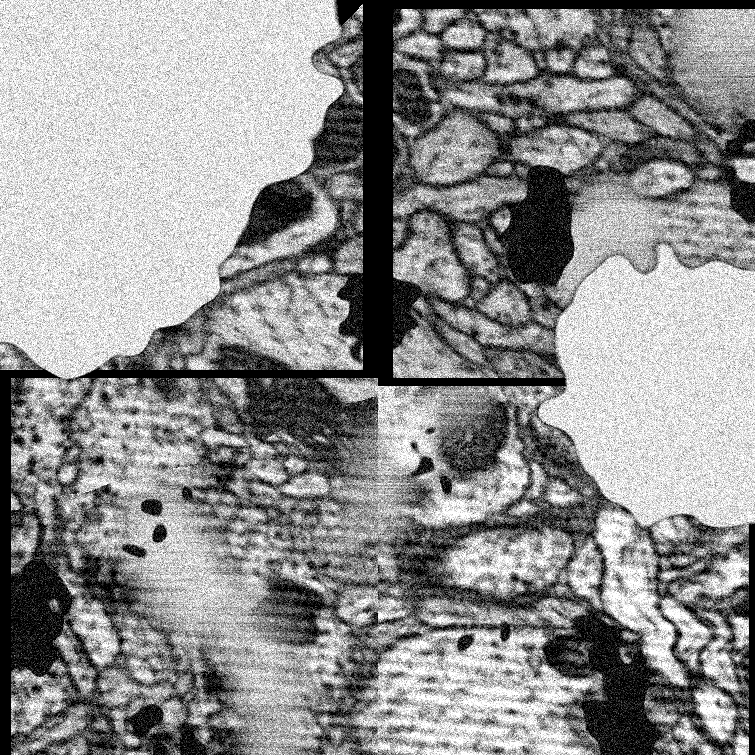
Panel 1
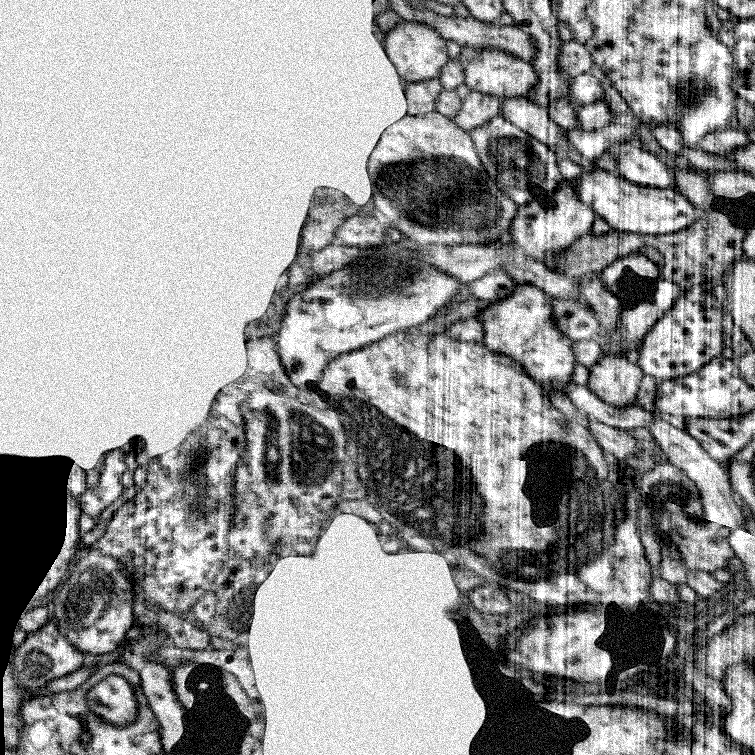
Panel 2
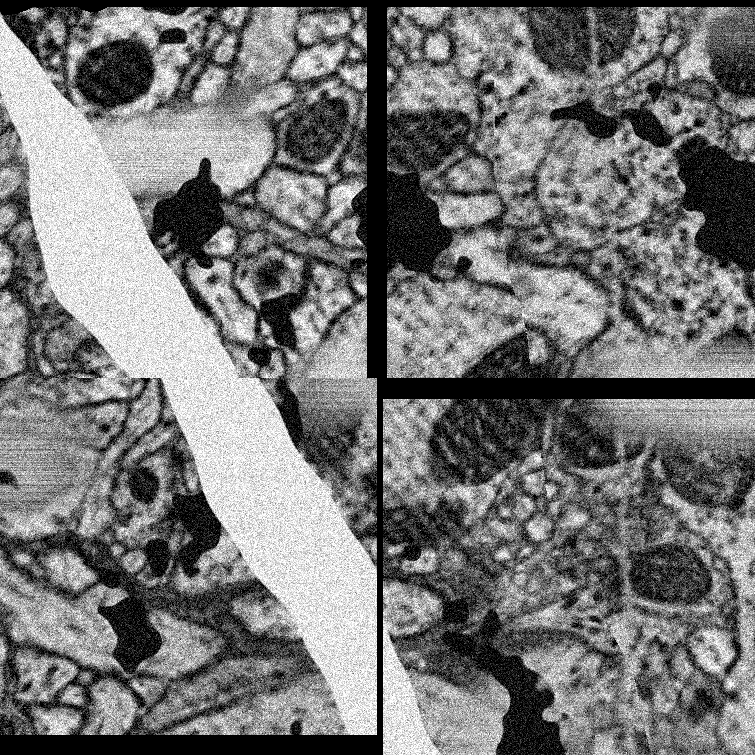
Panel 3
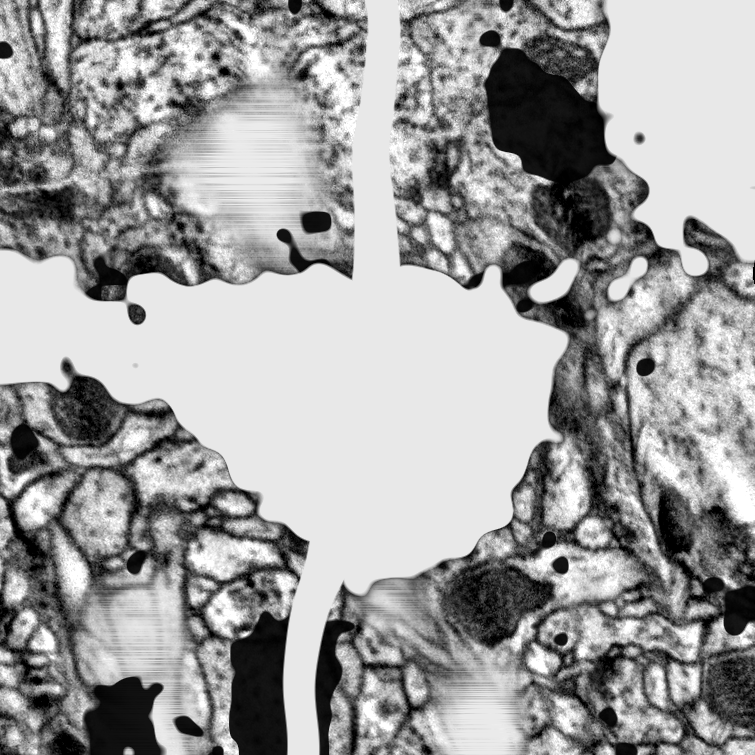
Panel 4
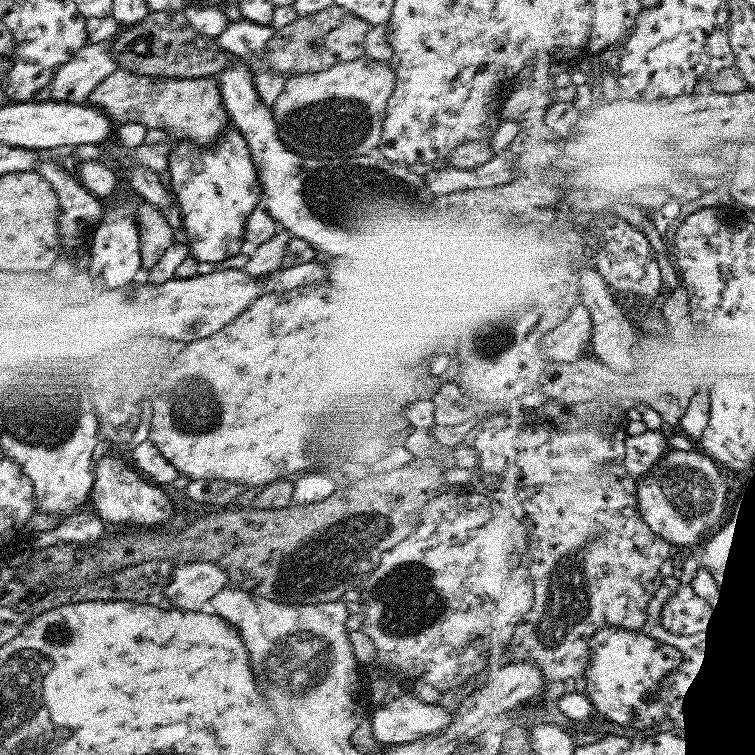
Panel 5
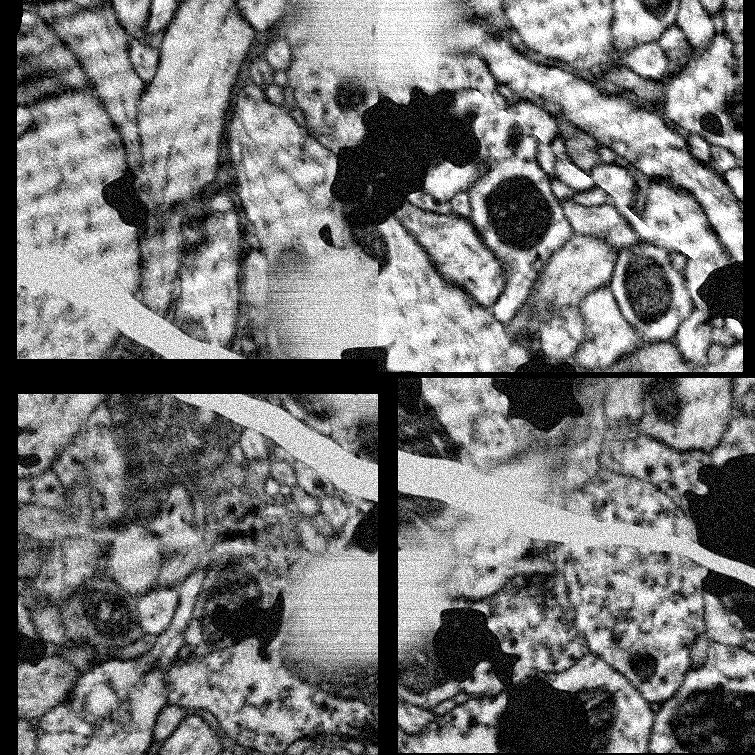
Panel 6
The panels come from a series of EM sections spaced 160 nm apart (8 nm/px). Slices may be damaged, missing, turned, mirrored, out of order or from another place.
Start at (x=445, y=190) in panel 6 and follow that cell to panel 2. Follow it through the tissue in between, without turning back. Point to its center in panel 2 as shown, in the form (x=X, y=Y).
(x=637, y=320)

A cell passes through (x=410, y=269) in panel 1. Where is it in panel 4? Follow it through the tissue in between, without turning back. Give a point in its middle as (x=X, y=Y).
(x=185, y=476)

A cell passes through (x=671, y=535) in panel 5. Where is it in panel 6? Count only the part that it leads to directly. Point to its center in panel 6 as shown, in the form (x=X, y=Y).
(x=190, y=750)

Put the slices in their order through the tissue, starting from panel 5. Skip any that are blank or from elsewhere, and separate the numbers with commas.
5, 4, 1, 2, 3, 6

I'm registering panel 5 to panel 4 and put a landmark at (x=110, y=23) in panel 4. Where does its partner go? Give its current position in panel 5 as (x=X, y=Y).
(x=677, y=234)

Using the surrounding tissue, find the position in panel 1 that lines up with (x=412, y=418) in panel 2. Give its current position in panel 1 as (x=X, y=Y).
(x=276, y=348)

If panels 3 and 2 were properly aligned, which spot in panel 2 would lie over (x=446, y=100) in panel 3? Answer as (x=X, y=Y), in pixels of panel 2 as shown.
(x=394, y=151)

